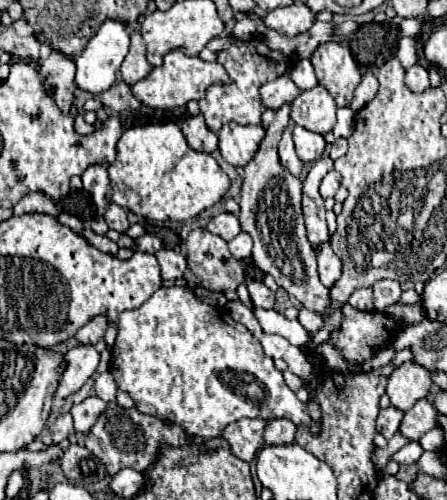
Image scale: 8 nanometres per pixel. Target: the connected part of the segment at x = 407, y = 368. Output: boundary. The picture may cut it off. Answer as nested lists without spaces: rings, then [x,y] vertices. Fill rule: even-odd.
[[[409,360],[409,362],[397,366],[395,372],[391,374],[389,384],[387,384],[387,396],[391,398],[391,406],[395,406],[399,410],[409,410],[419,398],[427,396],[429,388],[431,388],[431,372],[427,368],[423,368],[421,364]]]

